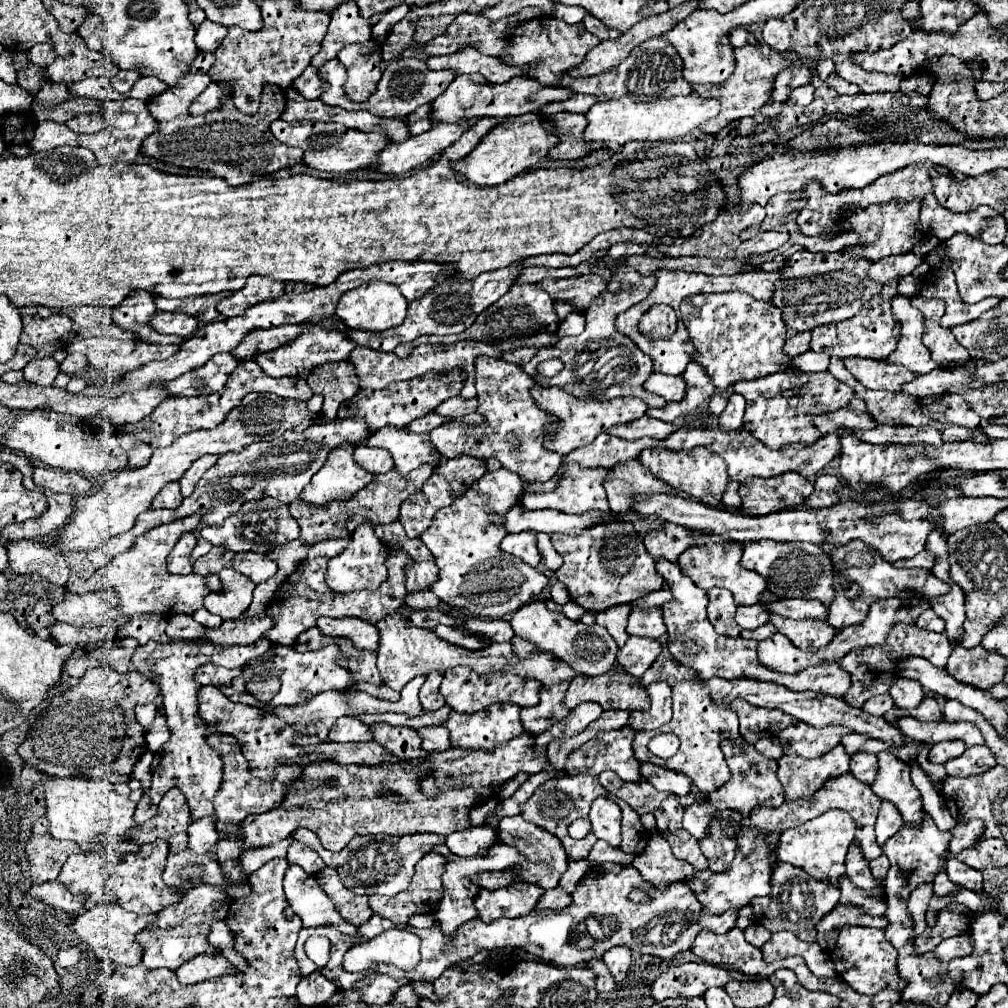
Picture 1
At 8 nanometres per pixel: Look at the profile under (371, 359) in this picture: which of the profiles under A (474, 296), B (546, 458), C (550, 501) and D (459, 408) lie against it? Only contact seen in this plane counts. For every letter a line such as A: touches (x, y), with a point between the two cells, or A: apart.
A: touches (373, 349)
B: touches (488, 357)
C: apart
D: touches (466, 397)

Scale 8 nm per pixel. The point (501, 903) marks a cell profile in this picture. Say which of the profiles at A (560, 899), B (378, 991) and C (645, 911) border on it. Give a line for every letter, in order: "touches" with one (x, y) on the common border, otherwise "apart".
A: touches (539, 900)
B: apart
C: touches (505, 917)

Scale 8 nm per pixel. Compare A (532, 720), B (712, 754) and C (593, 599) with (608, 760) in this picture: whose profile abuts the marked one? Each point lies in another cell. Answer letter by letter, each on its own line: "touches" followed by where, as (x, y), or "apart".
A: apart
B: touches (633, 749)
C: apart

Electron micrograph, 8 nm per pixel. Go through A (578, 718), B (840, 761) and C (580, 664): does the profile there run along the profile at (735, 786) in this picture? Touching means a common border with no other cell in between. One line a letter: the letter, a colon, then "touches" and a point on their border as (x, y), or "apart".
A: apart
B: touches (780, 781)
C: apart

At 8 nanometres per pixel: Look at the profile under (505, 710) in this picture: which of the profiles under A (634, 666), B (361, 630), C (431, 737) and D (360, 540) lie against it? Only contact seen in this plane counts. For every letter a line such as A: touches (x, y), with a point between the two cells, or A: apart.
A: apart
B: apart
C: touches (449, 735)
D: apart

